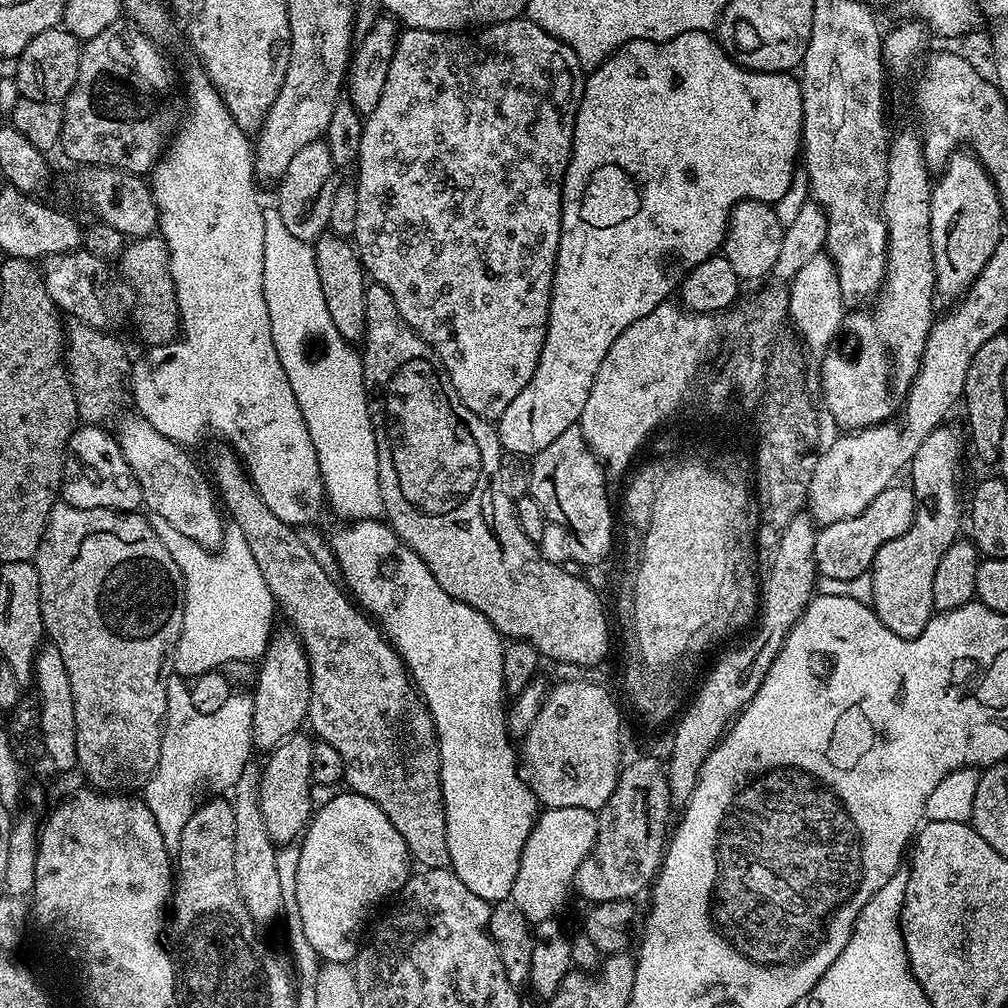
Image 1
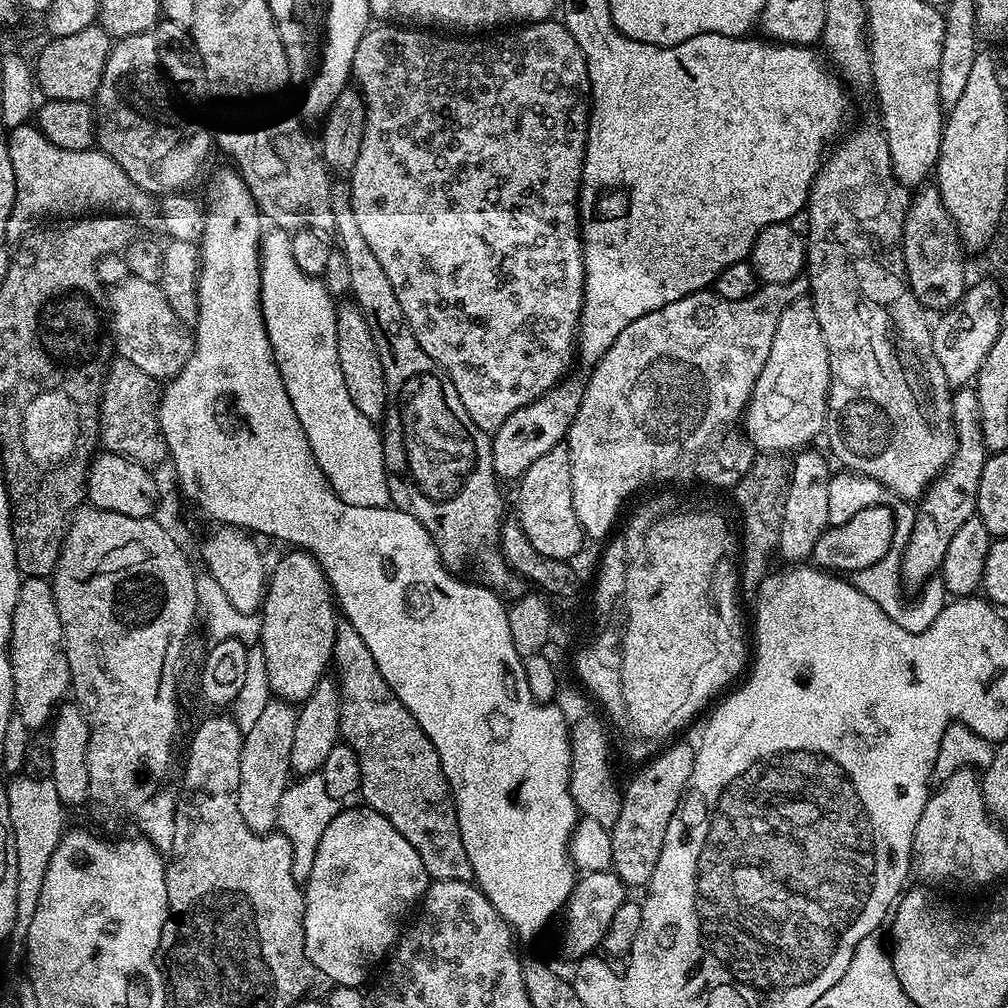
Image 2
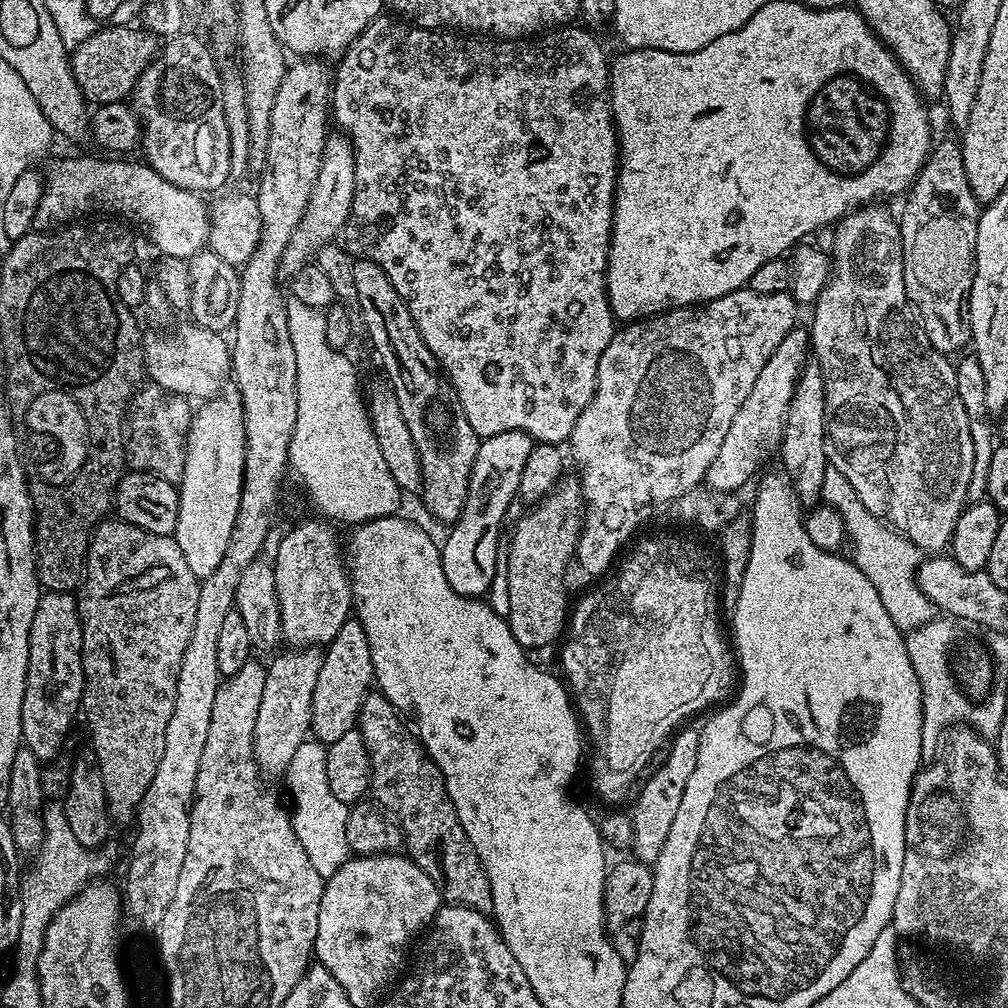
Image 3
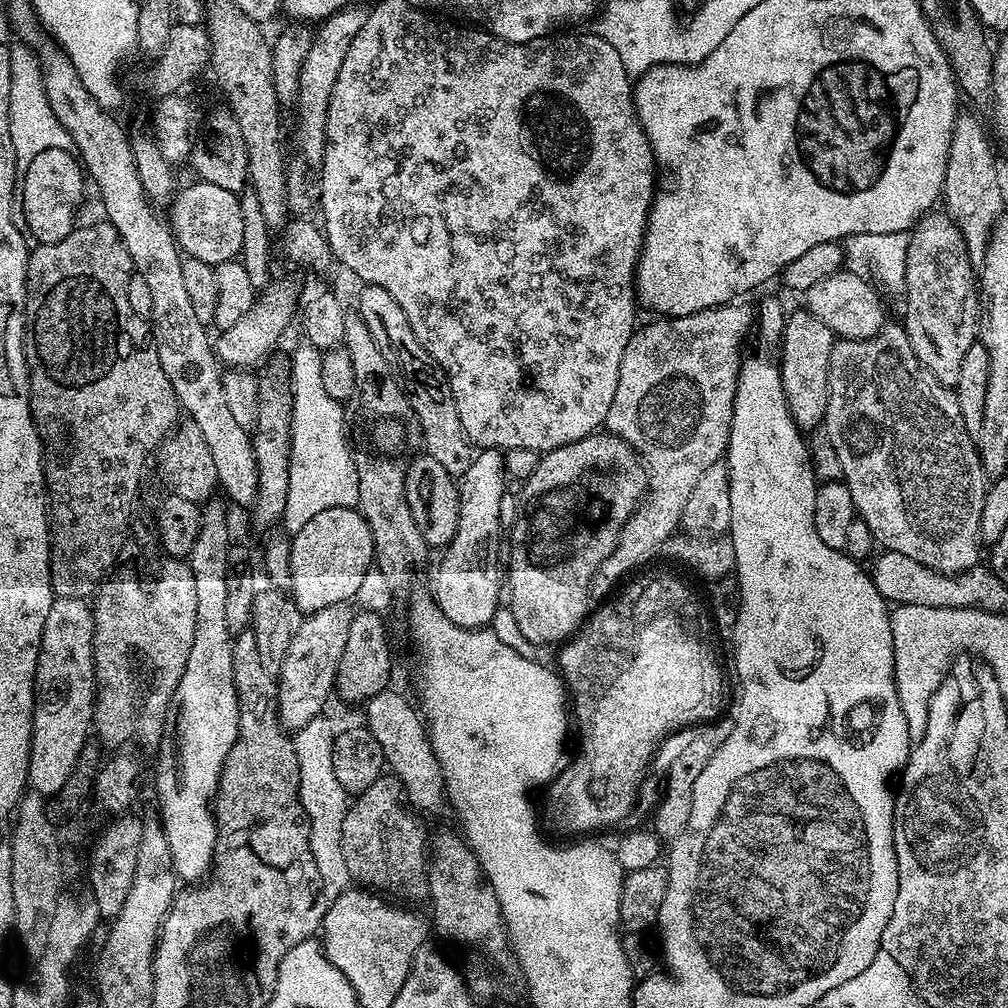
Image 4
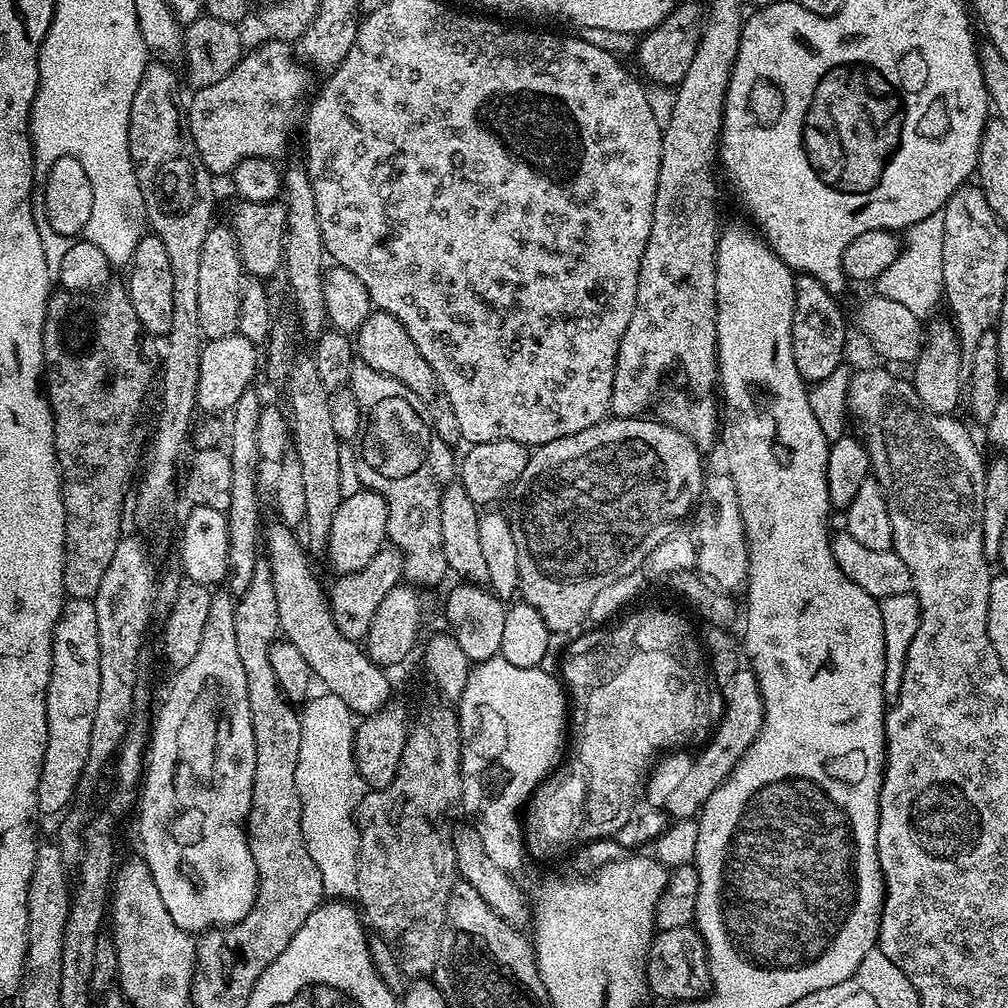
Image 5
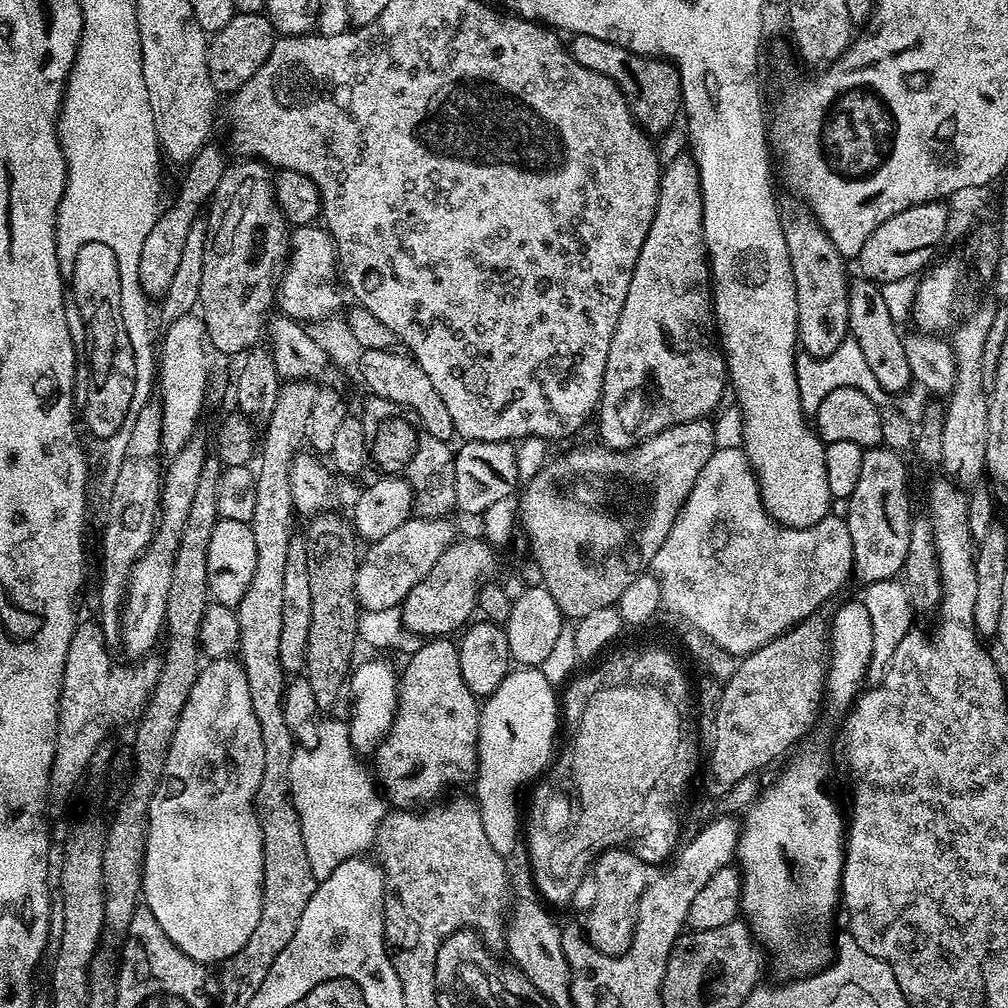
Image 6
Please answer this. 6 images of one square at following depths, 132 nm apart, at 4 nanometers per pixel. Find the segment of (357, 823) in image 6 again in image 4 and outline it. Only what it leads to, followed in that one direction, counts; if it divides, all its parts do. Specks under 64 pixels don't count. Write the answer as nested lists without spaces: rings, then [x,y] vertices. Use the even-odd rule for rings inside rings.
[[[318,715],[306,726],[295,731],[295,753],[299,764],[299,796],[311,827],[310,846],[315,866],[322,876],[323,894],[329,900],[338,897],[352,882],[342,853],[342,823],[348,812],[348,793],[335,777],[333,768],[333,742],[335,727],[325,715]]]

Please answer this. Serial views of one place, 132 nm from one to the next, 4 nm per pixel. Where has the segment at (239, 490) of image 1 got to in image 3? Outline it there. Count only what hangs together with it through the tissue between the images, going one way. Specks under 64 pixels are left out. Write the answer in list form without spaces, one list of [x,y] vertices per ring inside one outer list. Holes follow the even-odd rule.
[[[376,690],[369,691],[368,697],[364,699],[360,707],[358,731],[362,734],[362,742],[366,742],[366,754],[370,754],[371,799],[396,821],[406,848],[408,844],[407,855],[434,881],[441,897],[447,903],[461,904],[485,914],[491,913],[492,895],[486,870],[474,846],[470,846],[470,838],[466,838],[466,830],[462,830],[462,822],[458,822],[458,814],[454,810],[454,802],[450,802],[448,797],[444,776],[436,769],[435,762],[425,752],[424,745],[411,731],[408,733],[404,729],[404,724],[399,718],[401,719],[398,709]]]

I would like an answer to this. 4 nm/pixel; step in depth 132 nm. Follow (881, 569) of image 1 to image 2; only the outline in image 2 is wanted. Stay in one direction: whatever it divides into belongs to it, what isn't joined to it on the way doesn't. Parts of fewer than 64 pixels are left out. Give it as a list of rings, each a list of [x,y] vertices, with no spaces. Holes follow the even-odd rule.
[[[960,386],[953,391],[952,421],[956,431],[956,449],[952,461],[925,490],[918,504],[913,532],[901,554],[901,578],[908,586],[923,585],[929,577],[935,577],[939,573],[942,558],[946,558],[946,546],[950,546],[950,538],[954,538],[966,518],[977,515],[978,480],[982,475],[986,449],[982,442],[978,394],[975,387]]]

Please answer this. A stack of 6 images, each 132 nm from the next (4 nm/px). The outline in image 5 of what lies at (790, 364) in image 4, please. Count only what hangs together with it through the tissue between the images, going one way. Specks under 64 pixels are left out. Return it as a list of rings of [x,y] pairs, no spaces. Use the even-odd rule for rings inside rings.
[[[807,274],[796,276],[796,297],[794,298],[794,318],[792,319],[792,349],[794,366],[805,382],[817,382],[830,377],[834,370],[842,366],[844,343],[848,336],[844,333],[844,312],[836,305],[837,297],[818,282],[818,278]]]

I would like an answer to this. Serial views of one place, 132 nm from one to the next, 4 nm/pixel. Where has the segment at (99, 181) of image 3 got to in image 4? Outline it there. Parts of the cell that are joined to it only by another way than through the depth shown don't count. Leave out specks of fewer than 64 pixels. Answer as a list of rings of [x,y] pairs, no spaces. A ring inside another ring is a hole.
[[[195,182],[189,188],[181,187],[170,201],[170,227],[176,237],[176,246],[185,257],[193,256],[210,265],[224,264],[237,259],[243,250],[242,213],[240,197],[222,186]]]

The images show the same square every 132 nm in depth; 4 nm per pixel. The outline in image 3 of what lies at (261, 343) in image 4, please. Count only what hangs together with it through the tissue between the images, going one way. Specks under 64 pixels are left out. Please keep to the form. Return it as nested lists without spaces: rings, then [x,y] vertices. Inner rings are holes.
[[[343,134],[329,135],[322,150],[322,166],[318,170],[318,182],[310,196],[302,222],[290,234],[290,242],[280,259],[280,271],[285,277],[295,278],[319,257],[321,249],[331,245],[332,239],[341,235],[342,229],[352,219],[352,203],[356,189],[356,159],[352,143]]]

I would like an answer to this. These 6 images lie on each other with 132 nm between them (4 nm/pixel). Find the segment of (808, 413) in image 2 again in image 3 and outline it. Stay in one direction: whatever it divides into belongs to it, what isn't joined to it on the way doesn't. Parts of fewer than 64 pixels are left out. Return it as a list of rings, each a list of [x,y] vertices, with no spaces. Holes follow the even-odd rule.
[[[807,327],[792,328],[790,334],[778,342],[778,350],[774,350],[774,354],[770,354],[770,362],[762,366],[762,374],[758,374],[746,402],[738,406],[738,414],[734,414],[734,422],[730,422],[730,430],[726,430],[726,438],[718,449],[718,458],[714,458],[708,467],[706,484],[714,491],[738,491],[754,472],[761,471],[760,463],[767,458],[768,452],[775,453],[779,449],[780,439],[784,437],[786,414],[796,393],[800,371],[804,369],[809,356],[810,332]]]

